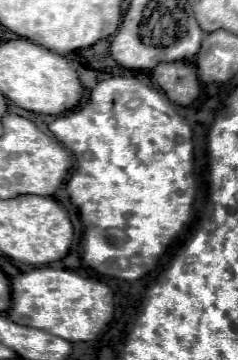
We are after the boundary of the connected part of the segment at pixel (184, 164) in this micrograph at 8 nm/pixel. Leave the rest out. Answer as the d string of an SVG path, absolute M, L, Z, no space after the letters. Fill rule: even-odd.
M139 71L130 75L109 76L99 81L95 85L95 89L91 91L91 101L87 101L87 105L83 109L79 109L79 111L71 111L71 113L65 113L65 115L57 117L49 125L49 131L75 155L75 161L77 161L75 173L67 181L67 193L71 197L73 205L77 206L80 220L85 227L83 233L83 261L91 269L95 269L97 273L107 275L107 277L119 277L119 279L127 279L127 281L143 277L151 267L157 265L159 257L169 247L171 239L183 229L183 225L189 221L189 215L191 215L193 197L195 197L195 181L193 181L193 143L191 143L191 137L189 137L189 123L185 119L181 119L173 111L173 103L167 99L167 95L161 89L154 87L149 75ZM119 257L125 257L129 261L127 269L121 269L115 263L115 259L119 259Z

